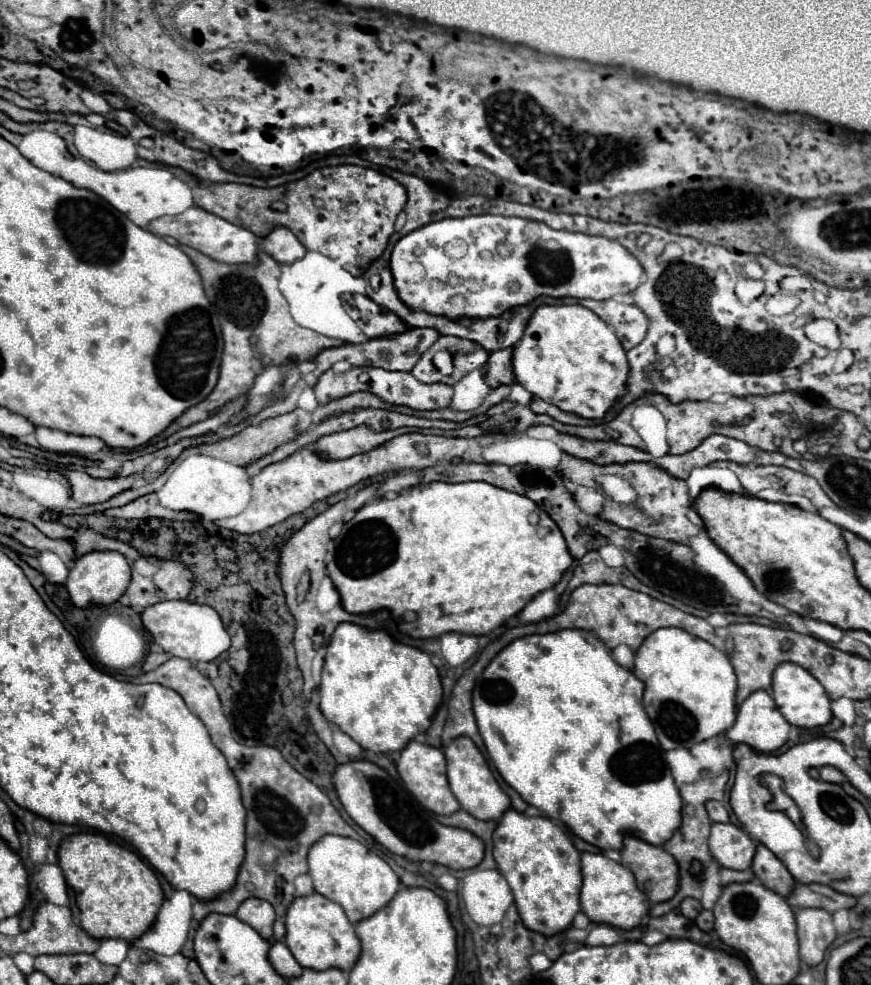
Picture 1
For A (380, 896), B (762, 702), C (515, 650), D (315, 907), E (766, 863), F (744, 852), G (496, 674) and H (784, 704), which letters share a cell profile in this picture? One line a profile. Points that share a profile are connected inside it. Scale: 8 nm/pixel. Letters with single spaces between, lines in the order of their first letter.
A
B
C G
D
E
F
H

